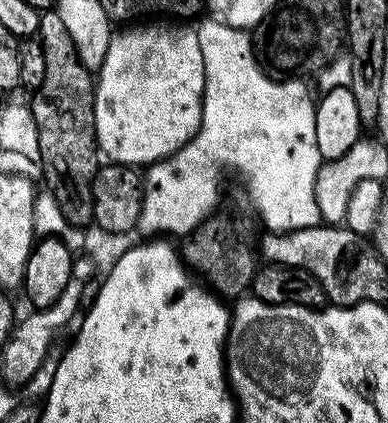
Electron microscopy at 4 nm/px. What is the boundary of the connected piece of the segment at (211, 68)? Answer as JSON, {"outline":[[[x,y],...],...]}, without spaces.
{"outline":[[[215,18],[197,25],[196,31],[200,38],[200,50],[204,54],[206,75],[202,124],[198,127],[198,133],[181,150],[145,169],[138,228],[146,231],[150,238],[185,237],[193,232],[217,209],[214,207],[218,204],[218,179],[225,168],[239,172],[246,179],[246,192],[269,231],[295,232],[298,228],[315,227],[320,217],[314,187],[324,161],[316,146],[316,104],[313,99],[310,101],[309,90],[301,84],[301,79],[277,80],[267,75],[254,59],[251,37],[243,29],[233,28]]]}

